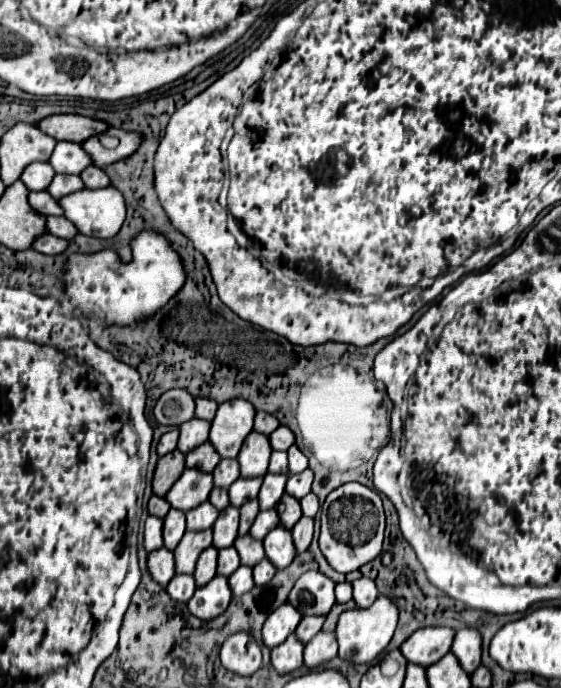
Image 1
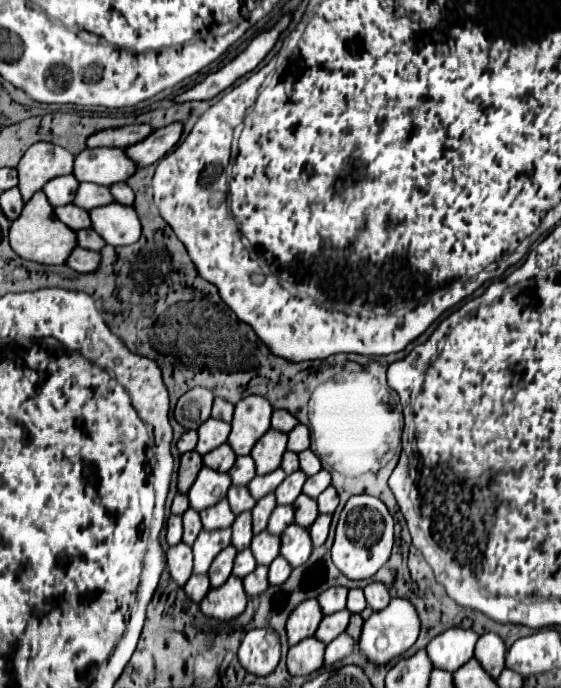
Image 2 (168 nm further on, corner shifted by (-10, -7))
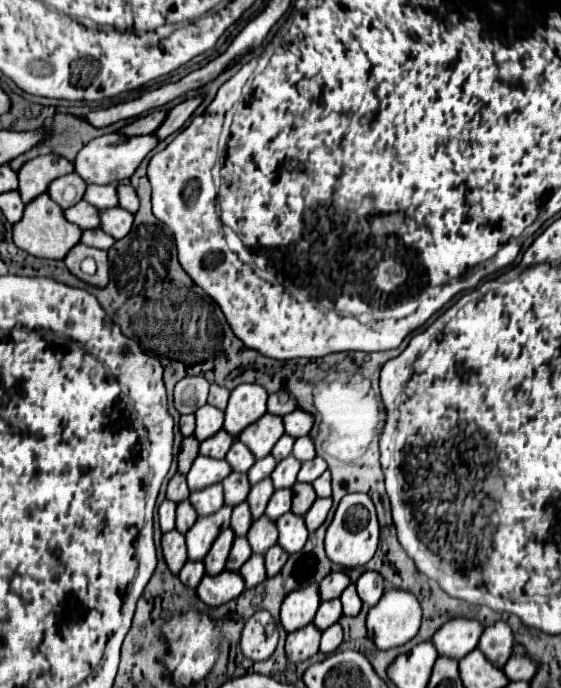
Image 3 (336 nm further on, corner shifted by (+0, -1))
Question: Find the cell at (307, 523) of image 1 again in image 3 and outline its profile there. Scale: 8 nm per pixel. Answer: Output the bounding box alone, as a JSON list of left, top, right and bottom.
[304,498,332,532]

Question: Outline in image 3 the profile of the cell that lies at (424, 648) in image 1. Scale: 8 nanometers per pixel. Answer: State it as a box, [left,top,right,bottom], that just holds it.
[432,618,484,660]

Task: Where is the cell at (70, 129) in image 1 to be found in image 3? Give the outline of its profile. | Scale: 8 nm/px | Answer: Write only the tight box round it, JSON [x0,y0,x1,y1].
[120,108,168,136]

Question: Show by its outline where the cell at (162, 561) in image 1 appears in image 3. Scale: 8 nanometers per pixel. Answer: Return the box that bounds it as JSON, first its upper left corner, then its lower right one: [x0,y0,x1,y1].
[162,530,188,574]

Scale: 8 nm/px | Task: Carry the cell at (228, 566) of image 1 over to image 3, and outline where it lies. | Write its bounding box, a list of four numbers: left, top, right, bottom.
[226,536,252,570]

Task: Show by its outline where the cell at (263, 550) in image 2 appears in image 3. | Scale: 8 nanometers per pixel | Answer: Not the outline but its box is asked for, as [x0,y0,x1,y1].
[248,516,278,554]

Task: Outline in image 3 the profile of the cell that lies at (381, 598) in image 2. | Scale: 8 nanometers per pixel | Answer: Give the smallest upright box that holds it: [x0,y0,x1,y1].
[356,570,386,606]

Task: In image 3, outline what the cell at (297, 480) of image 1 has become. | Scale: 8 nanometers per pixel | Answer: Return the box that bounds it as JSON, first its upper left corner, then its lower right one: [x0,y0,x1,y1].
[298,456,328,482]

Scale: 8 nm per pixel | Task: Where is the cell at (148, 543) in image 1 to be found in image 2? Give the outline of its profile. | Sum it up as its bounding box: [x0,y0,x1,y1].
[166,516,182,546]

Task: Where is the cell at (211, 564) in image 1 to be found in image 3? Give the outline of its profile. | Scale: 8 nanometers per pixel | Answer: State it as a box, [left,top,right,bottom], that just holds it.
[204,528,234,576]

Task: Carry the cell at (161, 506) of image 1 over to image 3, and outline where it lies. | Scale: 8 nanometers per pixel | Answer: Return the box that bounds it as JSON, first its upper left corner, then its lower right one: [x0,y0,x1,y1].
[166,474,190,502]

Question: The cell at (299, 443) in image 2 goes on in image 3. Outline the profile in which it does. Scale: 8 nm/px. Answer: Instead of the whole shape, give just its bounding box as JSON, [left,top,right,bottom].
[284,408,314,438]

